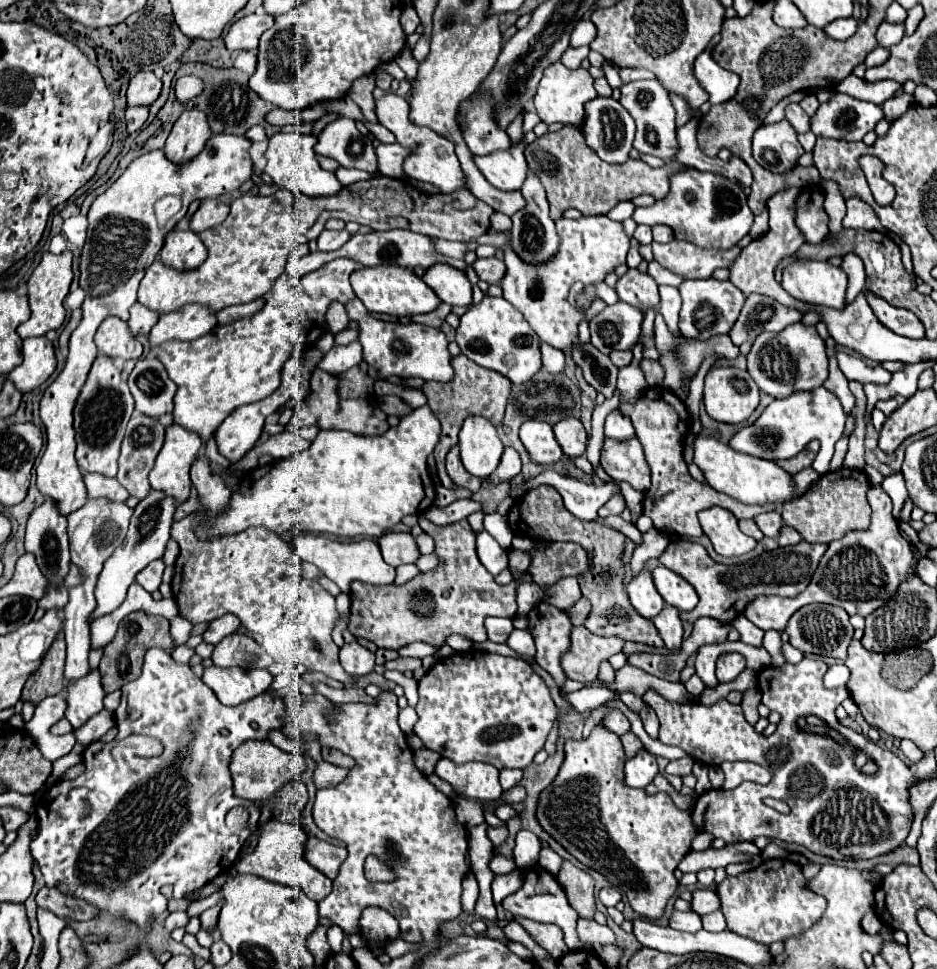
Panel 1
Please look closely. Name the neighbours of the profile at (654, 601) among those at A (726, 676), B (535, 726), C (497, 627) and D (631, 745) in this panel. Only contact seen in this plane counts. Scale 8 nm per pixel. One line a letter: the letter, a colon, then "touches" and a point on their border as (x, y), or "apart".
A: apart
B: apart
C: apart
D: apart

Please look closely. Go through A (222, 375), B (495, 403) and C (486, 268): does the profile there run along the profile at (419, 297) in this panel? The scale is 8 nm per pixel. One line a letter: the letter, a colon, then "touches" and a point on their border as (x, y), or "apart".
A: touches (350, 280)
B: apart
C: apart

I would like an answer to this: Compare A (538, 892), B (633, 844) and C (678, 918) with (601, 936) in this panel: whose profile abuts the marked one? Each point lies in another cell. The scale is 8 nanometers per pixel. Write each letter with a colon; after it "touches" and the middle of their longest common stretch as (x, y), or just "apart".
A: touches (577, 935)
B: apart
C: apart

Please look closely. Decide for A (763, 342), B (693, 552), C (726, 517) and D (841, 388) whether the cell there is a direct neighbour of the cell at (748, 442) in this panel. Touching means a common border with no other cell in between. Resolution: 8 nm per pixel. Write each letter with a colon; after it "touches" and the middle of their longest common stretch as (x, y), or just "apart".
A: touches (798, 391)
B: apart
C: apart
D: touches (837, 398)

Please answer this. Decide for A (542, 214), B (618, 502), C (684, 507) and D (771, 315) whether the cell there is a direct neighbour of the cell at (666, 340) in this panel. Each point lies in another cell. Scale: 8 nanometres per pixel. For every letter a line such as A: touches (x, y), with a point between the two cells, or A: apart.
A: apart
B: apart
C: touches (668, 389)
D: touches (731, 340)

